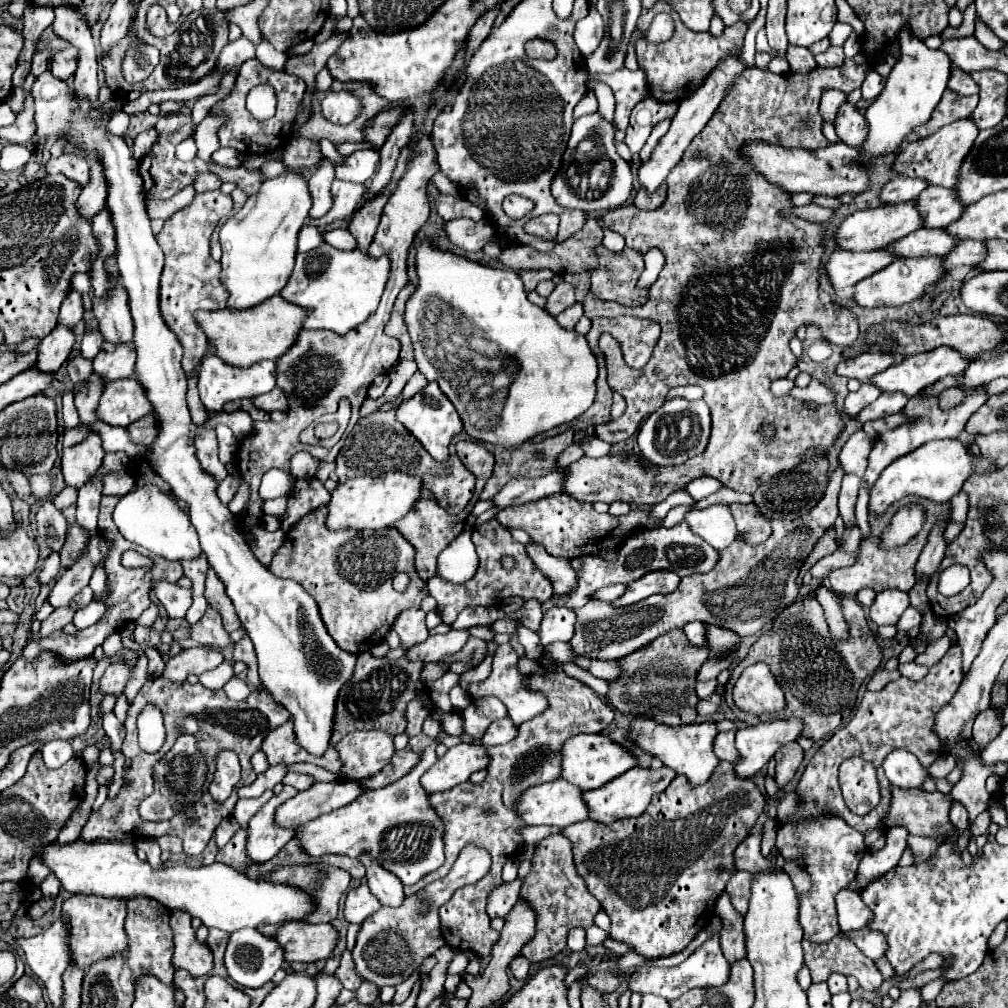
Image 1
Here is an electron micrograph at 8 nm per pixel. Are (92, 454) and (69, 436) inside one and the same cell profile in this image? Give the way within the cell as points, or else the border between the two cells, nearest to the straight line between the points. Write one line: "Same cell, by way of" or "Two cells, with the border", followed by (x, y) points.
Two cells, with the border (63, 447), (74, 446), (74, 444), (82, 442), (82, 440), (84, 438), (87, 438), (87, 435), (90, 435), (91, 433)

